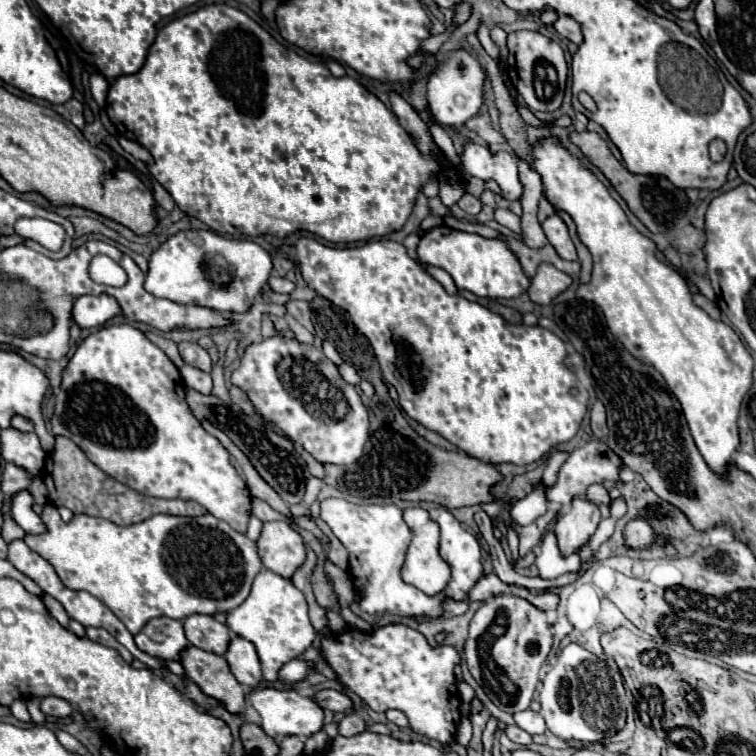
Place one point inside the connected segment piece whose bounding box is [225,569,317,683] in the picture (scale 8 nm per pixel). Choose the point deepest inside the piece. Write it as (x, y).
(274, 618)

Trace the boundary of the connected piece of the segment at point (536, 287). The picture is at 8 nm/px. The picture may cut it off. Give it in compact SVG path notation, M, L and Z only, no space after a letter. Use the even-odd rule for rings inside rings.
M541 263L537 267L535 277L531 279L529 287L529 297L537 305L547 305L551 303L553 297L557 297L561 291L565 291L571 285L571 277L559 269L555 269L549 263Z

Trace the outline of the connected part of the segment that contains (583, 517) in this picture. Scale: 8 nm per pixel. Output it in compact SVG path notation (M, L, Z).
M575 499L571 509L561 515L555 523L555 535L559 543L559 551L563 557L579 553L583 545L589 543L601 521L599 507L587 499Z

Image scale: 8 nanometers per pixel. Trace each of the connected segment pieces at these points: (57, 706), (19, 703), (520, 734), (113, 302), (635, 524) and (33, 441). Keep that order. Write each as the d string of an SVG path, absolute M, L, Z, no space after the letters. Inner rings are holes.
M51 695L51 697L41 699L41 711L45 715L53 715L53 717L69 717L73 713L73 707L69 701Z
M15 699L15 703L11 703L9 709L11 709L11 715L13 715L15 719L19 719L19 721L31 721L29 711L27 711L27 705L25 705L23 699Z
M507 725L505 727L505 735L513 741L513 743L521 743L521 745L529 745L533 739L529 733L525 733L523 729L519 729L517 725Z
M105 293L97 295L97 297L83 295L73 305L73 321L81 329L105 325L109 319L113 319L119 313L121 313L121 309L119 309L117 299L111 295L105 295Z
M633 519L627 523L625 539L627 539L627 545L635 549L645 549L655 541L655 531L649 527L645 519Z
M13 427L1 431L1 455L5 461L21 465L35 475L39 475L45 463L45 451L39 445L39 437L35 433L15 431Z

